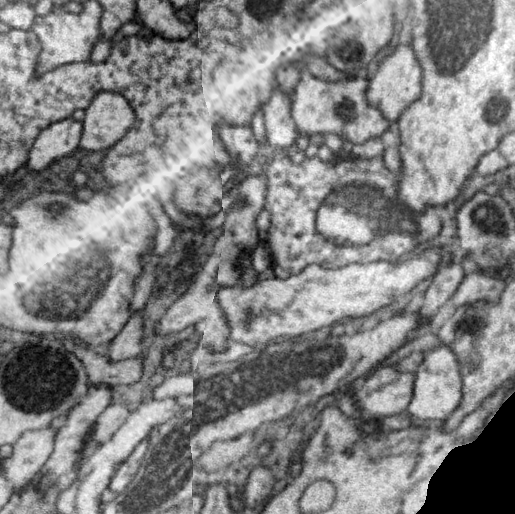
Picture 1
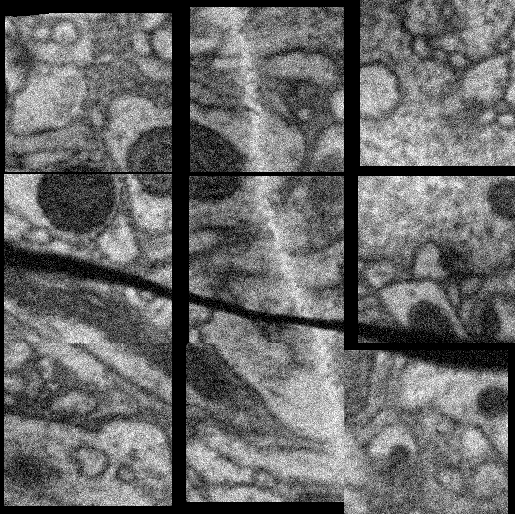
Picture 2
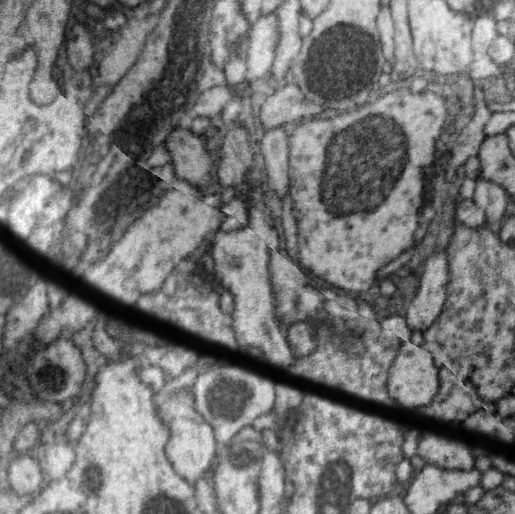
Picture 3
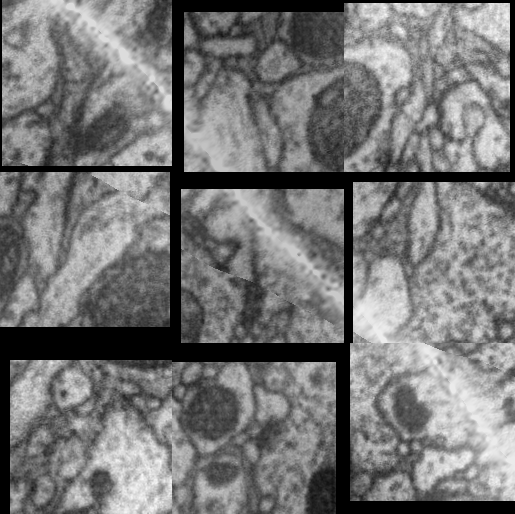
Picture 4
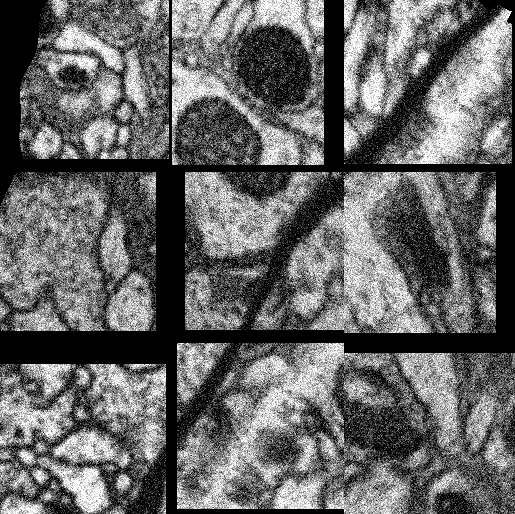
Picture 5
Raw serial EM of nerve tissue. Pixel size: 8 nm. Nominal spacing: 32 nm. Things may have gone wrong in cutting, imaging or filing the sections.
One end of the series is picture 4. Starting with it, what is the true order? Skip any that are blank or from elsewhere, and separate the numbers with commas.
4, 2, 3, 5, 1

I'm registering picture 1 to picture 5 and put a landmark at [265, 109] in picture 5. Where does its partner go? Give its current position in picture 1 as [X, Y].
[64, 343]

